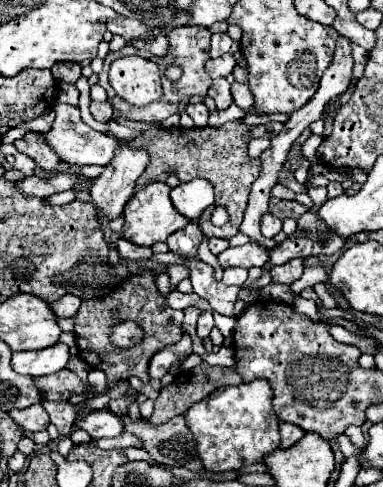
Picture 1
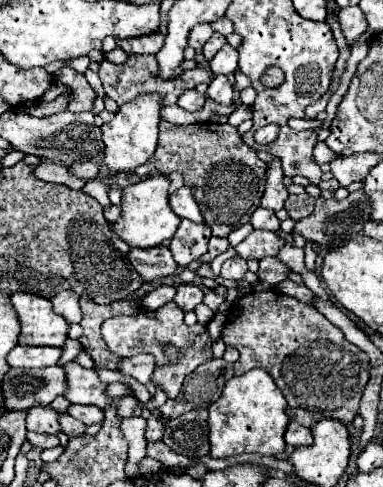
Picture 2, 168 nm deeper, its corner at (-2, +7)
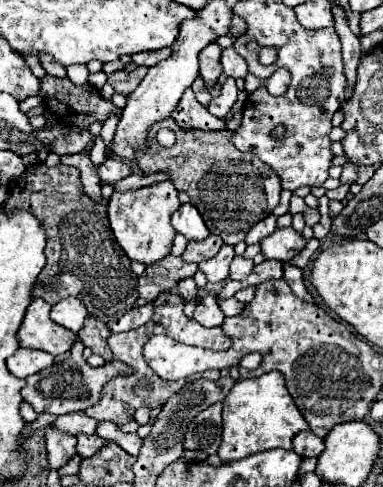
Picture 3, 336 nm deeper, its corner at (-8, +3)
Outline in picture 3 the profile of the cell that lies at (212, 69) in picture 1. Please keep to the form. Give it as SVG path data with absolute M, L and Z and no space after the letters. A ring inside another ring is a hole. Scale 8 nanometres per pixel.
M234 48L222 50L222 66L224 66L224 74L232 76L232 78L244 78L248 74L246 60L242 56L238 56L234 52Z

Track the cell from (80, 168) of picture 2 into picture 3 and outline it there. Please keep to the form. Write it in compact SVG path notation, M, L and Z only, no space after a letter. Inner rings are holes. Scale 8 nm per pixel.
M106 158L104 164L100 164L96 170L98 170L98 176L100 176L104 182L122 180L122 178L126 178L126 176L132 172L132 168L128 166L128 162L118 160L118 158Z

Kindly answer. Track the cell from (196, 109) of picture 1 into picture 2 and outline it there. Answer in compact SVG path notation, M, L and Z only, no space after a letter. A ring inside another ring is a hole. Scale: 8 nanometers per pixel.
M186 90L186 92L182 92L178 96L178 102L176 104L180 108L188 110L188 112L196 112L196 110L200 110L204 106L204 102L206 102L206 96L204 94L200 94L196 90Z

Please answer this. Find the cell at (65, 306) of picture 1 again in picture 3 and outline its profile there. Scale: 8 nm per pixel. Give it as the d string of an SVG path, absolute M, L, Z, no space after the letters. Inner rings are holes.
M64 298L60 300L56 306L52 306L52 320L72 332L78 332L84 324L84 318L86 318L86 308L80 300L74 300L74 298Z

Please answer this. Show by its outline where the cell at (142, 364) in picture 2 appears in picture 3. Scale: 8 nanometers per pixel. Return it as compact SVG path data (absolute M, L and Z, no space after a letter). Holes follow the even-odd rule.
M80 352L80 356L74 354L74 356L66 358L62 364L56 364L44 372L28 376L26 386L22 388L22 398L24 398L24 402L32 404L32 408L38 414L40 412L52 412L52 414L60 416L60 414L68 414L68 412L78 412L78 410L86 410L88 406L98 402L100 390L110 378L128 376L128 374L132 374L132 368L128 368L128 364L122 364L118 360L108 362L102 368L92 368L82 358L82 352Z

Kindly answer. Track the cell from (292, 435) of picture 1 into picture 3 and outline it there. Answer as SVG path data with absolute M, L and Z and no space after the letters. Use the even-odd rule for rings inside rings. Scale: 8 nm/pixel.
M304 430L294 436L294 450L300 456L318 456L324 450L324 442L314 432Z

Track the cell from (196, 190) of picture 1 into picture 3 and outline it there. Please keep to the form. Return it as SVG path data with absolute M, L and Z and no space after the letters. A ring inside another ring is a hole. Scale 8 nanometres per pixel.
M182 204L172 214L172 226L176 228L176 232L184 234L188 240L204 240L210 234L198 208L192 204Z

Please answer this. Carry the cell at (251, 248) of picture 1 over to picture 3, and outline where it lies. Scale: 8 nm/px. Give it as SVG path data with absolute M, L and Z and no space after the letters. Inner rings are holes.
M278 228L274 234L264 238L260 242L260 252L268 260L280 260L280 262L290 262L298 250L306 246L304 238L294 232L294 228Z

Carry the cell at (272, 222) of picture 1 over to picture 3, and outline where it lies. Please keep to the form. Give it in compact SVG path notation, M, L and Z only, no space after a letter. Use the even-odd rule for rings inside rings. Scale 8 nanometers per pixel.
M270 214L268 218L264 218L264 220L260 220L256 226L252 226L252 230L246 234L244 242L246 242L246 244L260 242L262 238L270 236L270 234L272 234L276 228L278 228L278 226L276 226L276 216L274 216L274 214Z

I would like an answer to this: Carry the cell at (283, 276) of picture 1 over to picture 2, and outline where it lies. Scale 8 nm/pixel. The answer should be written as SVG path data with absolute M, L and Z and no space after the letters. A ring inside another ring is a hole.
M262 258L258 268L258 284L256 290L270 290L274 284L288 278L288 268L280 262L280 258Z

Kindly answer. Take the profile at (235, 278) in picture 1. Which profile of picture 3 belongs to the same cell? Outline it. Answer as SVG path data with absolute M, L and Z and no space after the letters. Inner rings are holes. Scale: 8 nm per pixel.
M236 256L232 260L232 264L230 264L230 278L232 280L244 280L248 276L248 272L252 272L252 268L254 268L252 260L246 260L242 256Z

